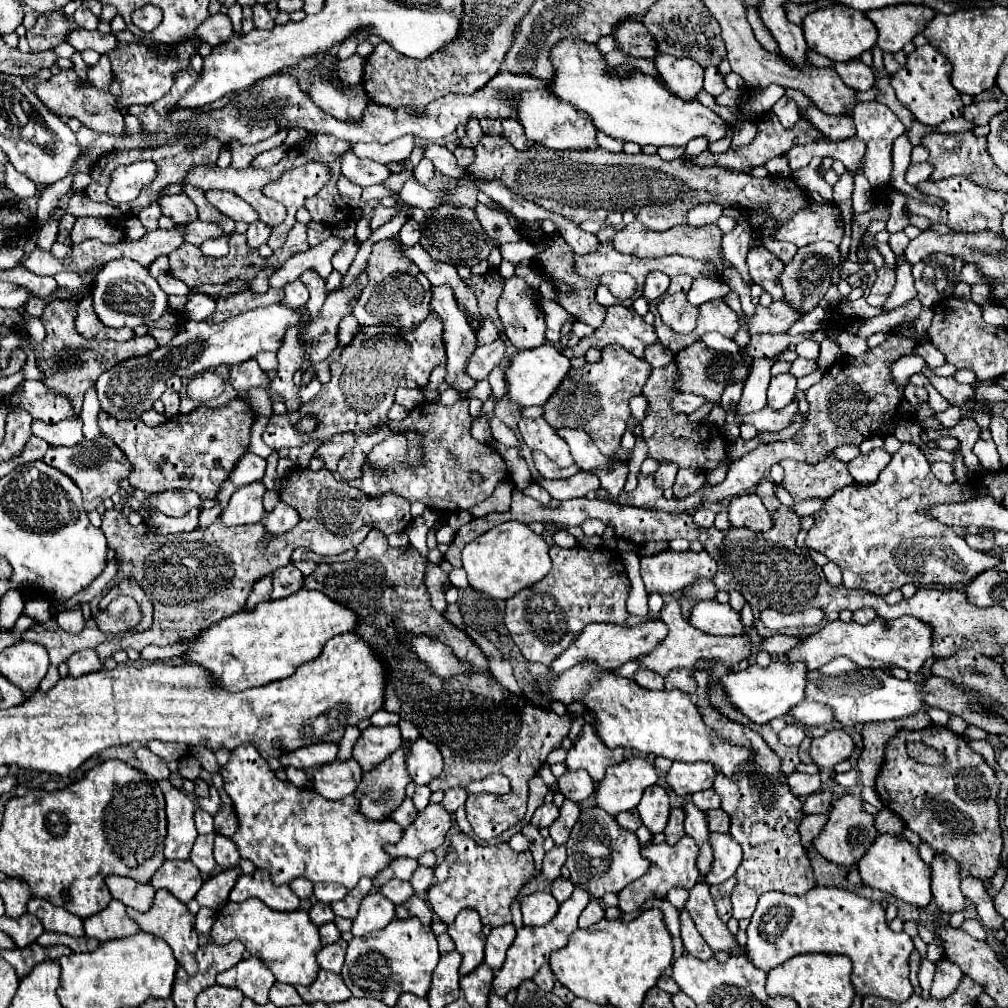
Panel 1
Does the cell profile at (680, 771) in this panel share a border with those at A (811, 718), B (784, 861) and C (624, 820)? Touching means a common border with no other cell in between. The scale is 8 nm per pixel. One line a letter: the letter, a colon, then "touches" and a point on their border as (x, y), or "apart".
A: apart
B: touches (715, 779)
C: apart

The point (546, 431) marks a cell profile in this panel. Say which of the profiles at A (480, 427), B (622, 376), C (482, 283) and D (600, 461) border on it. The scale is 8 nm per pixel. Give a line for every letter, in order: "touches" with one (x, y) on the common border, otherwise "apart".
A: apart
B: touches (548, 423)
C: apart
D: touches (566, 444)

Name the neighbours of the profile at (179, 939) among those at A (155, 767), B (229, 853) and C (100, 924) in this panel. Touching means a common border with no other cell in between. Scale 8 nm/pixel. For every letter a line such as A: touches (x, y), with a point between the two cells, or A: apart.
A: apart
B: apart
C: touches (132, 919)

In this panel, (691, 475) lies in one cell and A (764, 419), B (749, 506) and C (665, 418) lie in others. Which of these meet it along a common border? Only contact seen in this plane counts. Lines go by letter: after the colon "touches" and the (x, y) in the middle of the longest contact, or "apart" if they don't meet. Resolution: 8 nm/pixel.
A: apart
B: apart
C: touches (692, 468)

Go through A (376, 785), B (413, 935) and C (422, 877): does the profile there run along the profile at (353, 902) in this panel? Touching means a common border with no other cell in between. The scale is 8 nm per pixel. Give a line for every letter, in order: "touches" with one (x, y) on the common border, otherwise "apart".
A: apart
B: apart
C: apart

